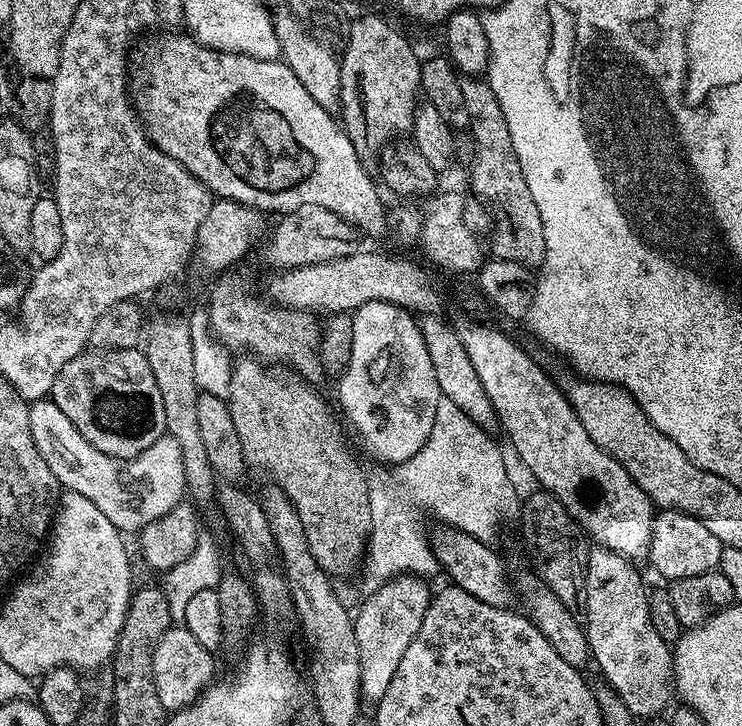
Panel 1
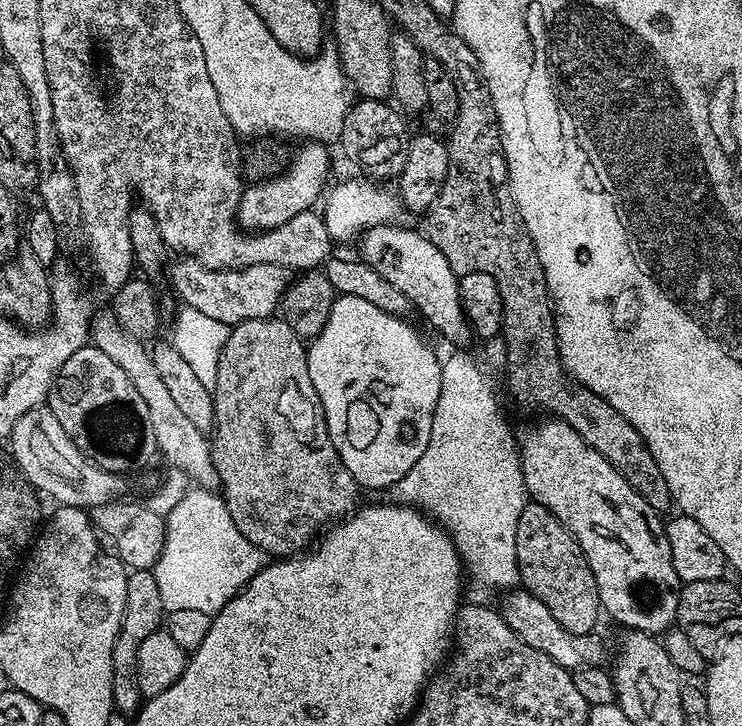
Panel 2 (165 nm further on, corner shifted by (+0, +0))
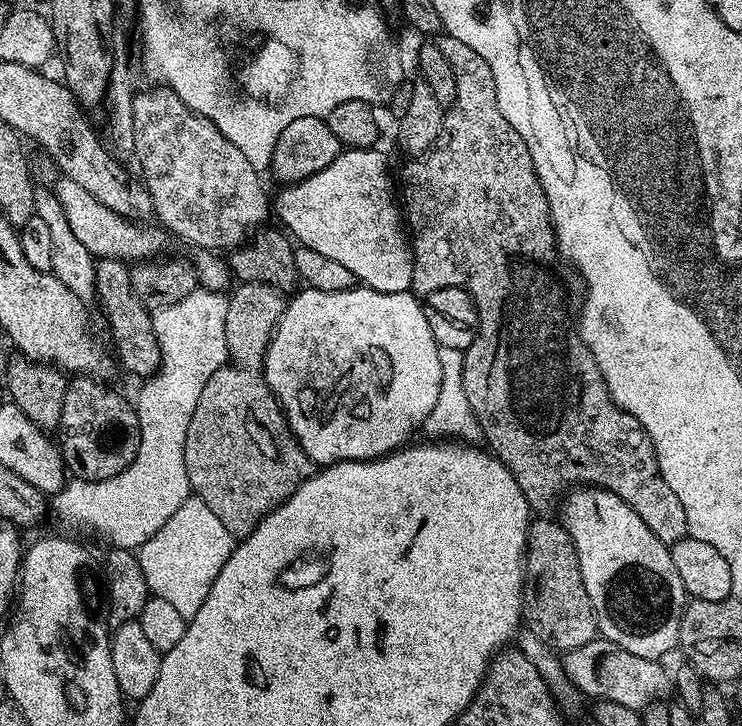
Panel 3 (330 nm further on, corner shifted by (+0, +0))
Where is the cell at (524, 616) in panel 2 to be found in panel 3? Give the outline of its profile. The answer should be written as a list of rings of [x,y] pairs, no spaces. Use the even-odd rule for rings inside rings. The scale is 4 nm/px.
[[[603,638],[563,653],[562,660],[564,672],[568,675],[567,683],[576,692],[578,690],[584,696],[592,696],[593,701],[609,700],[643,710],[655,700],[671,697],[674,692],[673,677],[663,668],[660,660],[638,658],[638,654],[630,654],[630,650],[622,650],[622,646]]]

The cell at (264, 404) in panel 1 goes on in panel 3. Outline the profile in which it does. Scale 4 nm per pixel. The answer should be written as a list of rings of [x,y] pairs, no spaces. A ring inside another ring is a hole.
[[[243,282],[235,285],[228,296],[226,310],[226,346],[229,363],[218,369],[202,386],[202,394],[198,398],[198,406],[190,418],[190,426],[186,430],[186,474],[188,487],[230,530],[234,538],[243,538],[256,529],[256,524],[267,512],[277,508],[300,483],[313,475],[314,465],[302,446],[288,430],[288,422],[280,405],[276,403],[276,395],[264,381],[264,352],[276,332],[276,323],[282,318],[286,296],[281,289],[266,286],[258,282]]]

